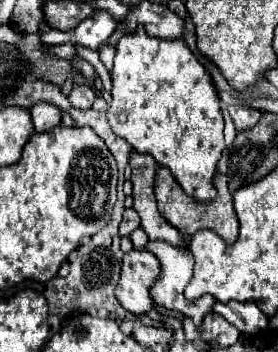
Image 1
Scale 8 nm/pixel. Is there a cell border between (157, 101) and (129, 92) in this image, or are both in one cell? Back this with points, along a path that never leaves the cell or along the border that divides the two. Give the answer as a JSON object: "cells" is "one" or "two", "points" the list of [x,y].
{"cells":"one","points":[[137,95]]}

